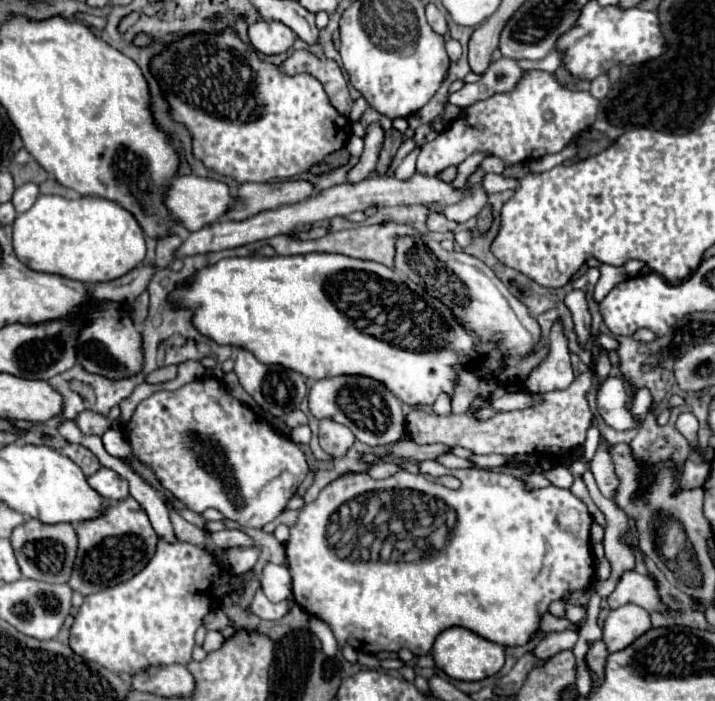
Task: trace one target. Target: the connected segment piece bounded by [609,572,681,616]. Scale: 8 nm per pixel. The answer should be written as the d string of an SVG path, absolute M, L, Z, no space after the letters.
M623 572L621 580L617 582L615 590L609 594L611 608L621 608L625 604L637 604L645 608L647 612L659 612L659 614L671 614L679 616L679 610L669 608L659 594L659 586L653 578L637 574L637 572Z

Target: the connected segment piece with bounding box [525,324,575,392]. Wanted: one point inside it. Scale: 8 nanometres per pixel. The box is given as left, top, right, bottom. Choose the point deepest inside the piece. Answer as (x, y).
(555, 373)

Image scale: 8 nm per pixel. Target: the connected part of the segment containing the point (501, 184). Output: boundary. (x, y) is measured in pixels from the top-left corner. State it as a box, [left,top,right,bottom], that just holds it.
[481,174,519,194]

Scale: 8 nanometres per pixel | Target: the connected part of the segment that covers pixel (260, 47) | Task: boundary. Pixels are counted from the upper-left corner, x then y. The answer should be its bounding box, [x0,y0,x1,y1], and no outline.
[249,20,295,54]

